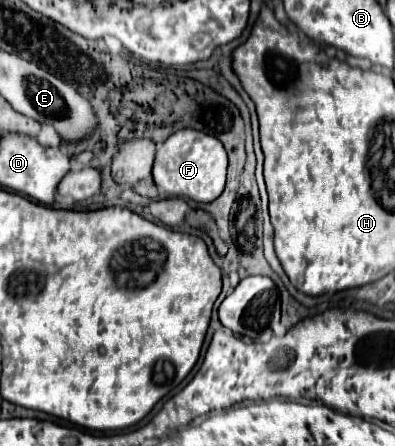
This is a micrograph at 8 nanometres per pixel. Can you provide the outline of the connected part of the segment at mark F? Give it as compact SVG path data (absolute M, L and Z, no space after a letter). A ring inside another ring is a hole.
M179 130L171 134L157 150L153 166L157 188L161 188L169 196L187 198L193 202L213 202L215 198L219 198L225 188L225 172L227 152L223 144L215 136L199 130Z

